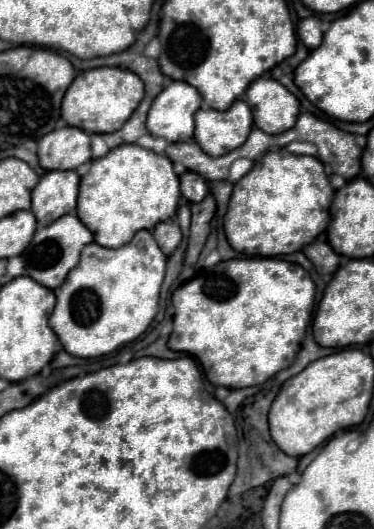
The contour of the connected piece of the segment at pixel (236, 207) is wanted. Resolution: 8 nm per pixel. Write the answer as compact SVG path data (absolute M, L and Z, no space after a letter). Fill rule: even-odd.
M287 149L267 151L261 159L255 161L253 169L235 183L233 195L229 199L229 209L223 217L223 227L229 245L243 255L253 257L277 257L299 251L301 247L315 241L327 229L329 223L329 205L333 199L333 189L325 175L325 167L317 157L287 153Z

